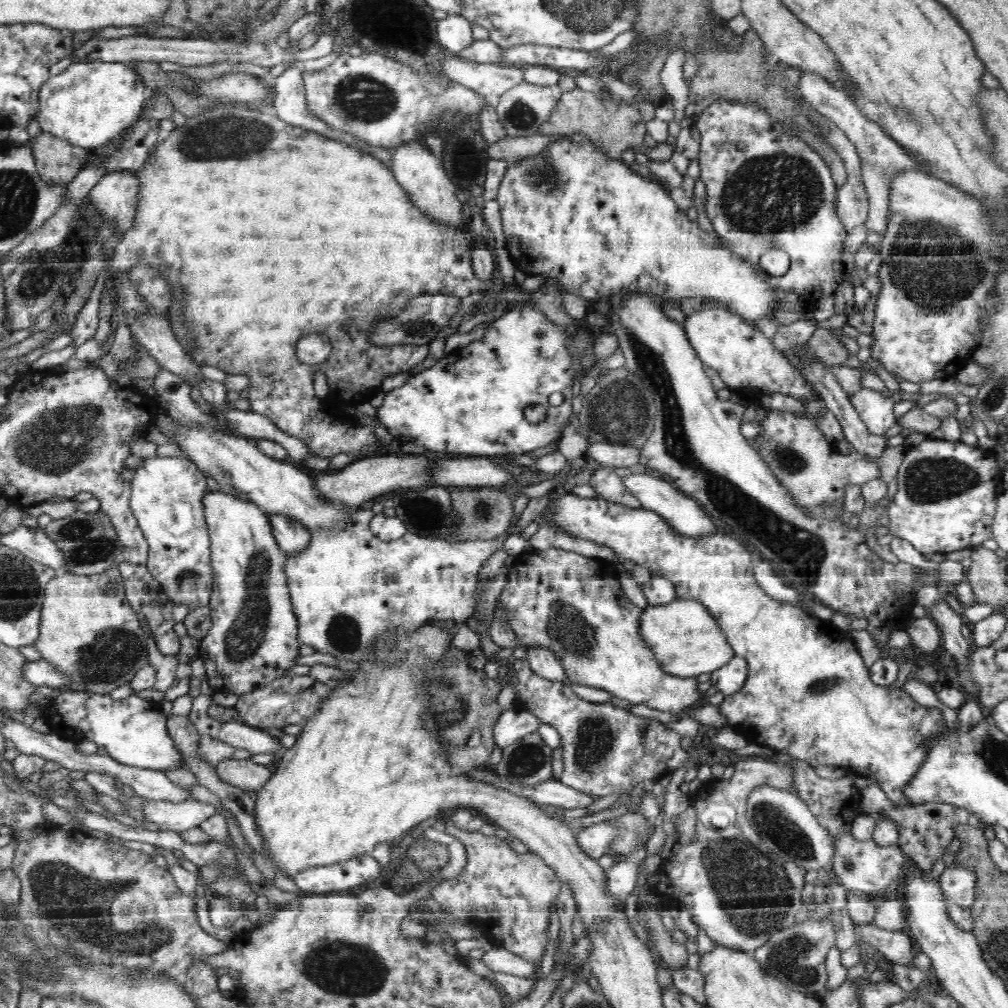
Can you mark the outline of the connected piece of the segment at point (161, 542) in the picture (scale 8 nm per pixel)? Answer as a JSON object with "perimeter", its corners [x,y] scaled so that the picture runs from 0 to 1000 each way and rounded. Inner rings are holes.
{"perimeter":[[[185,453],[145,454],[143,460],[135,466],[130,480],[129,504],[137,517],[137,523],[147,537],[147,554],[145,563],[151,572],[158,577],[163,587],[173,599],[192,603],[204,601],[211,586],[211,563],[208,550],[208,531],[205,528],[202,499],[200,496],[206,488],[204,474],[196,468],[196,463]]]}

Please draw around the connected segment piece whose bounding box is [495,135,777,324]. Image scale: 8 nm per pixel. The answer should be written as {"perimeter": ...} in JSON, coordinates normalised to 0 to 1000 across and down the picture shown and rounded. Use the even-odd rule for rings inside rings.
{"perimeter":[[[560,134],[555,137],[545,147],[536,153],[527,153],[517,161],[506,164],[502,174],[494,187],[494,193],[491,197],[496,204],[498,226],[502,233],[504,251],[512,267],[525,273],[537,273],[541,280],[538,283],[550,283],[556,293],[561,290],[570,292],[580,296],[582,300],[590,300],[598,296],[604,296],[604,292],[613,289],[633,288],[637,292],[653,292],[664,302],[671,301],[675,296],[696,295],[711,303],[716,302],[724,310],[734,313],[737,316],[744,316],[744,319],[752,320],[765,313],[771,306],[769,299],[770,287],[761,282],[757,273],[752,273],[748,265],[742,263],[740,258],[733,256],[731,252],[724,250],[717,241],[717,237],[709,231],[696,229],[692,221],[683,217],[681,211],[677,210],[667,198],[665,190],[659,188],[649,178],[642,178],[629,172],[624,165],[619,164],[619,160],[609,160],[602,153],[599,153],[583,139],[560,138]]]}

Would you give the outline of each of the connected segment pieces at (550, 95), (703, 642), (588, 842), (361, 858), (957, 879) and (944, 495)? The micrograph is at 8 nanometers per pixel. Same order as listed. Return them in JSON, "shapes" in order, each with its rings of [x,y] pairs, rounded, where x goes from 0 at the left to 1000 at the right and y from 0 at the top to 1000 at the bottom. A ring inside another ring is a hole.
{"shapes":[[[[517,81],[493,97],[494,119],[504,135],[525,136],[533,133],[550,112],[559,89],[552,83],[536,85]]],[[[671,593],[664,598],[643,600],[634,613],[634,633],[645,642],[659,668],[677,674],[706,668],[729,651],[708,610],[692,594]]],[[[608,813],[588,817],[572,822],[570,835],[576,841],[576,845],[582,847],[585,851],[592,853],[605,845],[606,834],[612,828],[612,823],[608,819]]],[[[359,846],[344,854],[300,862],[293,869],[293,876],[300,885],[312,888],[335,887],[344,884],[345,881],[365,877],[373,871],[380,874],[379,860],[369,847]]],[[[946,857],[932,869],[932,878],[938,893],[956,902],[962,902],[968,892],[969,867],[961,859]]],[[[932,432],[914,438],[913,442],[909,442],[909,444],[905,444],[905,446],[901,446],[901,448],[899,448],[899,452],[897,452],[897,460],[892,462],[890,468],[891,486],[886,493],[887,496],[879,502],[879,512],[883,515],[881,530],[884,530],[885,534],[893,533],[893,535],[899,535],[899,537],[903,538],[903,540],[905,540],[905,542],[911,545],[911,547],[915,550],[939,550],[941,548],[946,548],[947,546],[966,544],[967,541],[976,538],[976,536],[985,534],[983,524],[984,518],[986,518],[986,510],[988,510],[988,494],[990,494],[990,486],[988,486],[988,482],[986,482],[984,474],[992,474],[992,470],[994,470],[995,467],[996,466],[992,466],[992,462],[990,462],[990,458],[988,458],[988,454],[986,454],[986,452],[980,452],[976,446],[968,444],[968,441],[957,440],[948,434],[935,434]]]]}

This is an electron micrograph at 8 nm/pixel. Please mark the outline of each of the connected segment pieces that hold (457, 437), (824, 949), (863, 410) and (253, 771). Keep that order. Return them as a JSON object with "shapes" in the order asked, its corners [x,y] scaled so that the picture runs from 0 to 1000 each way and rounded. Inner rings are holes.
{"shapes":[[[[525,302],[484,319],[479,336],[453,345],[429,364],[411,371],[399,383],[382,390],[379,403],[374,406],[376,419],[398,441],[413,440],[430,451],[513,452],[538,446],[546,438],[558,438],[568,409],[567,379],[571,368],[559,343],[559,329],[554,343],[548,343],[546,320],[541,312]],[[550,389],[560,393],[556,403],[548,403],[544,398]],[[528,401],[542,405],[542,417],[534,421],[522,419],[520,407]]],[[[822,910],[813,914],[800,912],[769,925],[760,937],[747,942],[747,945],[757,962],[778,978],[801,987],[813,988],[821,974],[819,947],[828,935],[828,921]]],[[[856,385],[844,393],[844,401],[860,426],[869,433],[877,433],[881,425],[889,419],[887,404],[891,400],[890,394],[879,394],[874,389],[861,385]]],[[[226,753],[213,761],[216,773],[252,787],[264,778],[270,768],[264,759],[252,758],[248,753]]]]}

